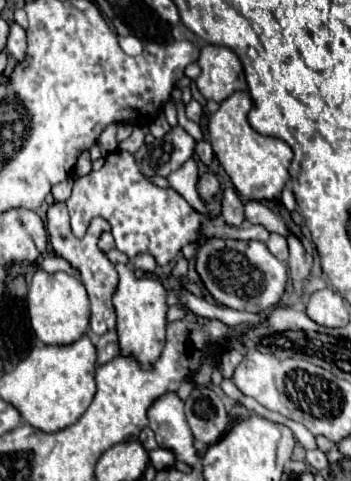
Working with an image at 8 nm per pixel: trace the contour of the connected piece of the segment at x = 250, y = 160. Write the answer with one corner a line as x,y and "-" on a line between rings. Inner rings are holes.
236,91
234,95
230,95
210,117
208,139
212,143
216,159
232,179
242,201
272,201
280,197
286,181
290,179
288,167
292,161
292,149
280,139
264,137
254,131
246,117
250,109
252,99
248,93

